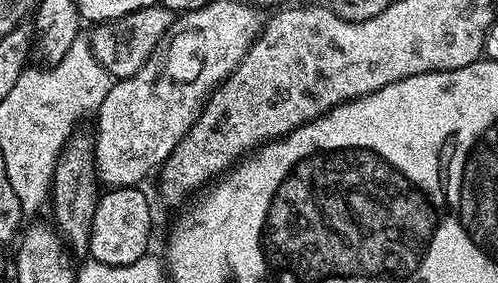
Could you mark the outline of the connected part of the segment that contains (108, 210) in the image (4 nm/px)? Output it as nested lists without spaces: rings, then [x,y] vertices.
[[[113,187],[102,192],[91,223],[88,256],[111,267],[135,263],[150,252],[149,236],[153,233],[153,209],[141,187]]]

